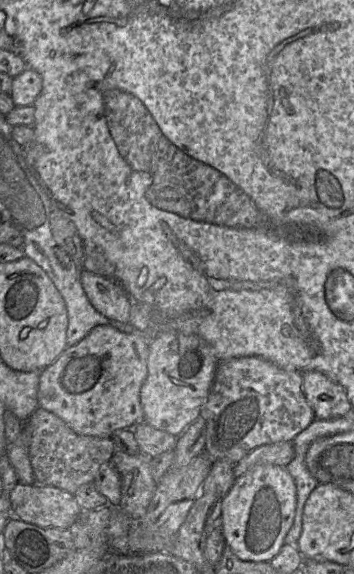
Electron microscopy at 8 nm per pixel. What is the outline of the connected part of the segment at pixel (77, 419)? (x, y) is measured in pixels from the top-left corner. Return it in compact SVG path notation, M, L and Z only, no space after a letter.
M109 325L95 326L74 346L68 346L49 366L40 371L39 407L60 417L80 435L110 437L118 429L132 429L143 421L140 390L147 377L150 342L140 331L124 333Z

